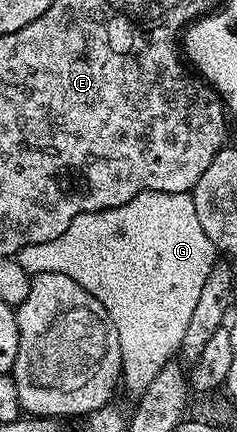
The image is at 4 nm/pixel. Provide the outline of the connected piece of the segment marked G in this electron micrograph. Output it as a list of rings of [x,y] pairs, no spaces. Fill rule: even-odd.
[[[144,190],[121,206],[88,210],[74,216],[70,228],[66,228],[62,236],[42,244],[23,246],[18,257],[28,275],[58,272],[70,276],[74,284],[82,284],[82,288],[86,288],[86,292],[106,308],[114,329],[118,331],[118,344],[122,348],[120,373],[123,389],[128,389],[132,396],[139,396],[150,388],[154,376],[158,376],[158,372],[177,355],[186,324],[190,324],[198,295],[206,284],[206,276],[210,276],[210,268],[218,260],[218,251],[198,221],[191,193]]]

